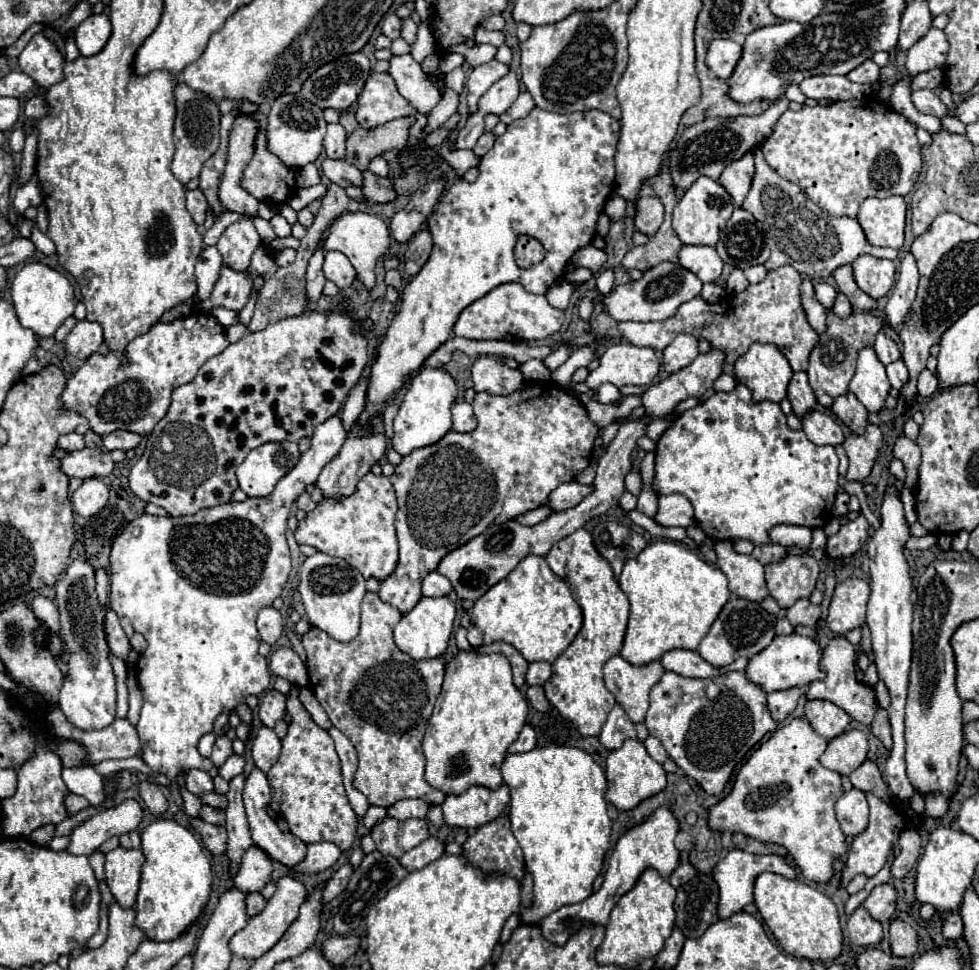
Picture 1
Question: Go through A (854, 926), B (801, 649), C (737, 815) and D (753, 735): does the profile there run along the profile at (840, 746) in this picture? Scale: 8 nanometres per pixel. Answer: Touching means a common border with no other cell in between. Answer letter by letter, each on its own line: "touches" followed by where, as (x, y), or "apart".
A: apart
B: apart
C: touches (823, 765)
D: apart

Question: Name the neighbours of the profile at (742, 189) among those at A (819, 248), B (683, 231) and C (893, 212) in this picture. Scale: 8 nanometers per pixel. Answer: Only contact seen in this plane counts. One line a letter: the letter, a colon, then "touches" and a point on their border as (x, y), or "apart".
A: touches (751, 178)
B: touches (727, 193)
C: apart

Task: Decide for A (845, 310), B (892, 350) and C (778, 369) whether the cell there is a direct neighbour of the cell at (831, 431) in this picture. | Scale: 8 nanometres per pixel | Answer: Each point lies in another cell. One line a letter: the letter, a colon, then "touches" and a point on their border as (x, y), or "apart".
A: apart
B: apart
C: apart

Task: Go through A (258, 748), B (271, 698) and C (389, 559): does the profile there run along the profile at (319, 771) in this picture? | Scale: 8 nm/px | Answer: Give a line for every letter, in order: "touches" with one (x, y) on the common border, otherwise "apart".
A: touches (278, 757)
B: touches (286, 704)
C: apart

